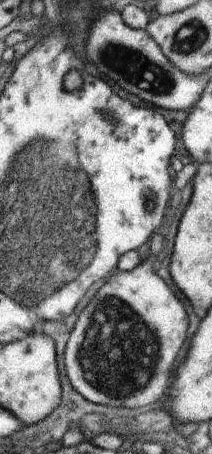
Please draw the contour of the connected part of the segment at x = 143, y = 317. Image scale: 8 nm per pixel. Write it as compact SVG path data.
M141 263L127 272L112 275L96 289L70 331L64 350L64 369L72 389L90 403L110 407L147 407L156 403L172 373L172 365L186 337L186 313L182 304L152 271L150 263Z

